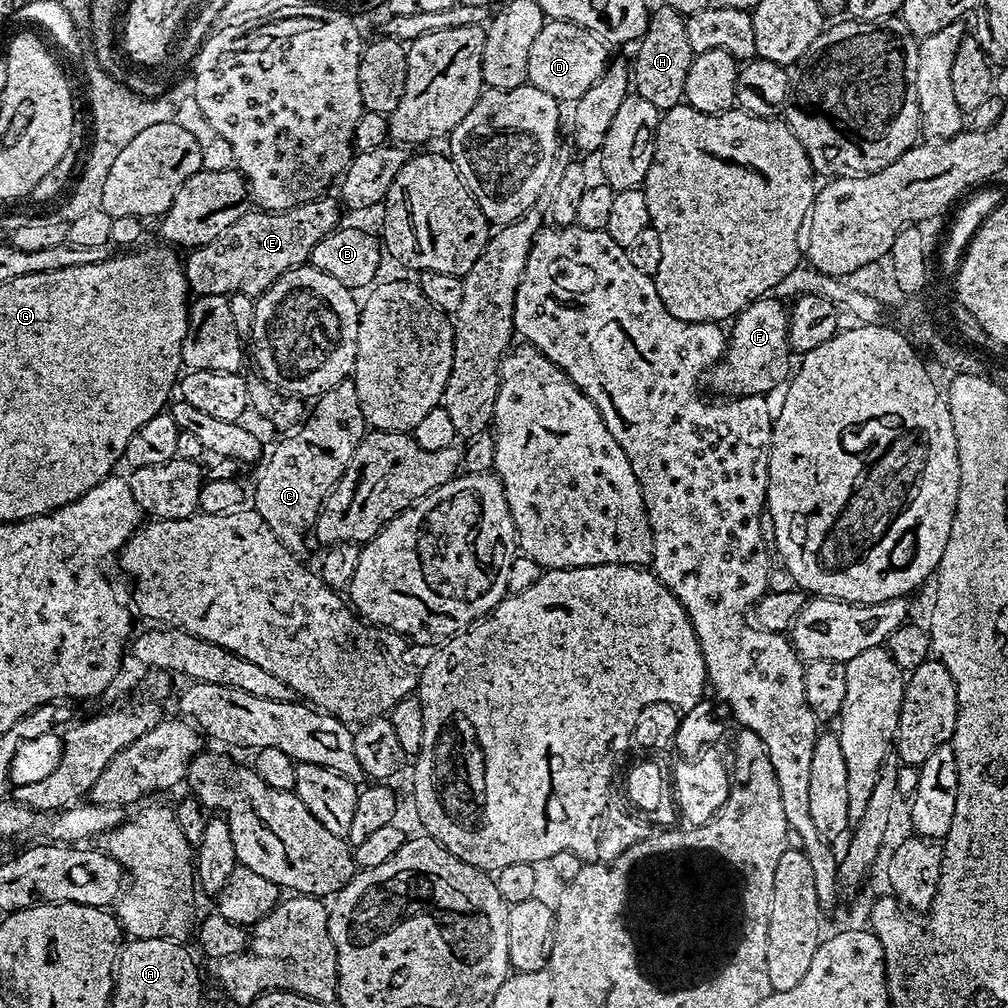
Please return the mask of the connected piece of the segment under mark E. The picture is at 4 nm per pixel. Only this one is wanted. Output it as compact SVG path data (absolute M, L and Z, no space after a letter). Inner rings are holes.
M325 194L315 200L307 200L306 203L285 212L241 211L236 220L230 226L226 226L226 230L219 238L208 244L199 244L197 248L191 249L185 255L188 257L182 260L182 267L189 289L200 298L224 296L235 292L242 292L251 298L259 296L287 268L296 268L305 263L319 240L337 229L341 223L339 207L341 208L341 205L335 195Z

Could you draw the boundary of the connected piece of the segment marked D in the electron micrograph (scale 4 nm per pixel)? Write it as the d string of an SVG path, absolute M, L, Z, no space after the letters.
M548 20L538 30L538 38L530 45L528 80L535 88L541 88L557 101L575 102L586 90L601 78L610 63L609 45L596 38L580 40L582 30L571 20Z

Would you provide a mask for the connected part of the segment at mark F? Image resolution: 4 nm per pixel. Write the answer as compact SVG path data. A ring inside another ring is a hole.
M765 294L759 300L740 309L729 331L725 354L709 375L711 386L718 392L735 395L765 395L780 376L788 360L789 309L775 300L775 295Z

